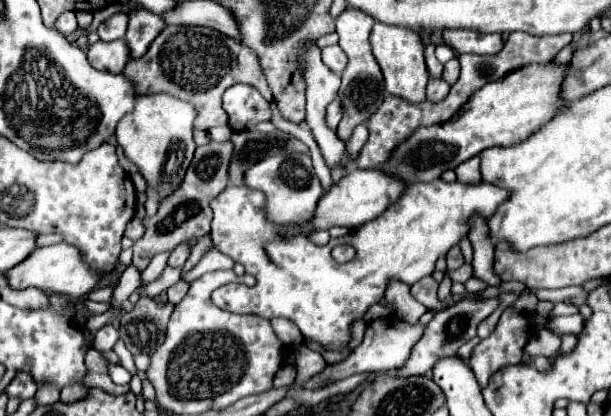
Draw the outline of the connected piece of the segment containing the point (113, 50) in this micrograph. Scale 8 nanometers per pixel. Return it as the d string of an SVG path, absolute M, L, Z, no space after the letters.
M124 39L110 41L110 43L98 41L98 43L90 45L90 49L88 49L90 65L100 69L100 71L122 73L128 59L130 59L130 53L128 53L128 47L126 47Z

